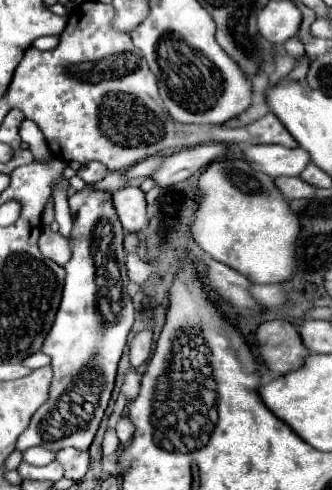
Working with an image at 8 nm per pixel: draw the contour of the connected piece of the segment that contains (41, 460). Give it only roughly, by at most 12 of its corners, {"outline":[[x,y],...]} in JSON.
{"outline":[[32,446],[24,452],[24,462],[46,466],[56,460],[56,452]]}

